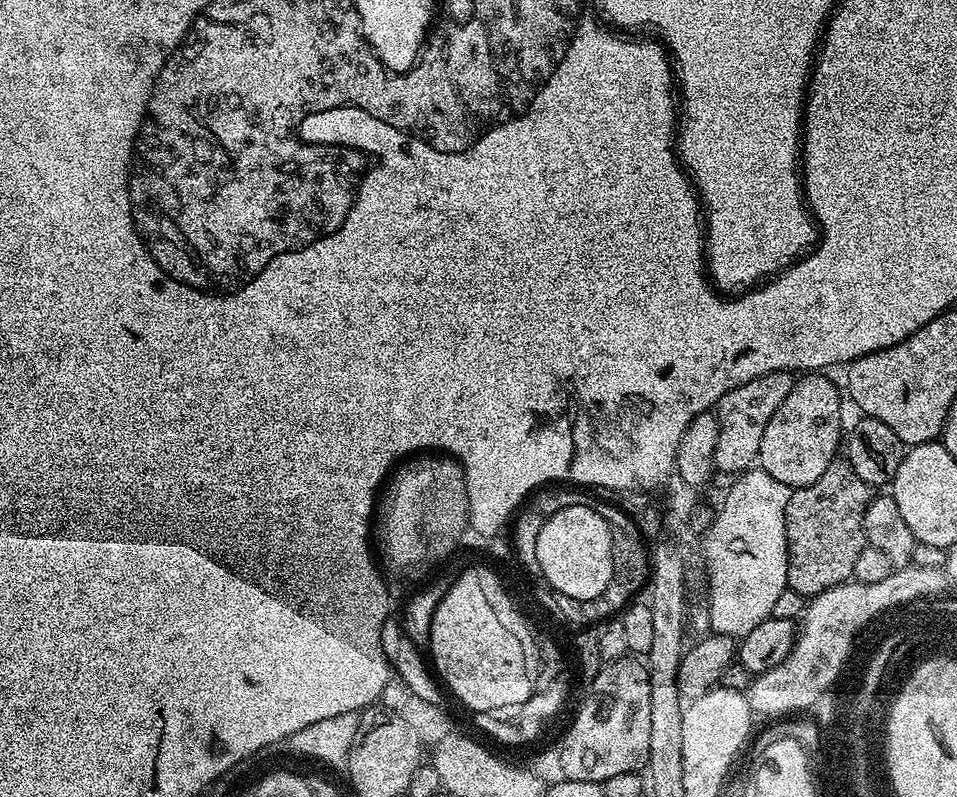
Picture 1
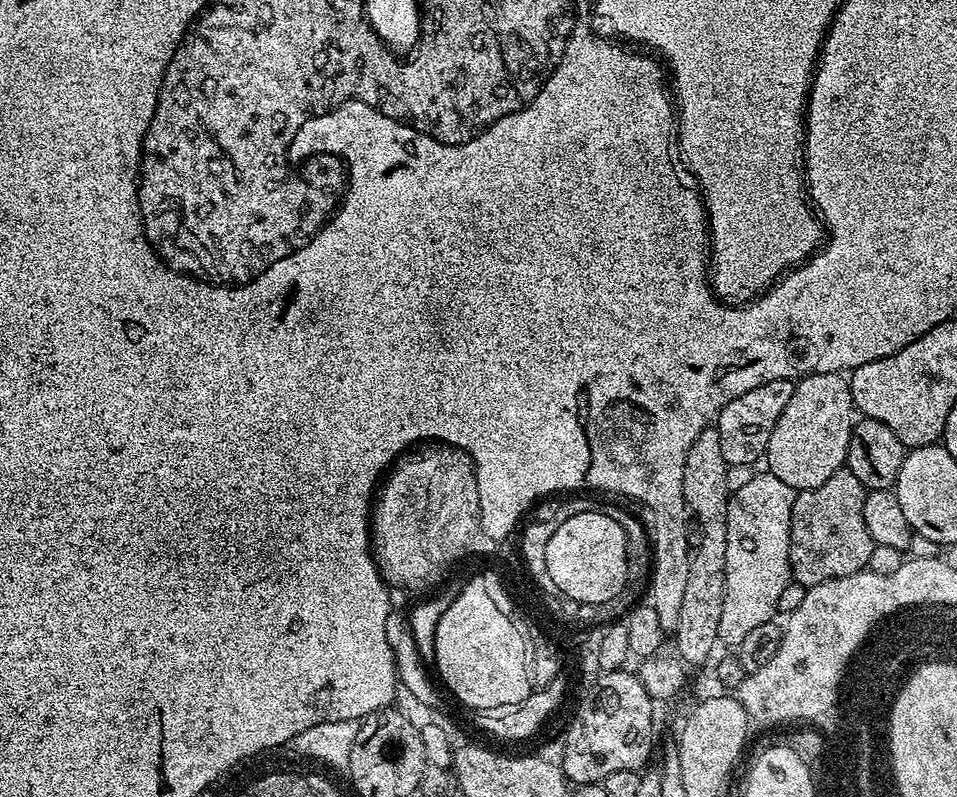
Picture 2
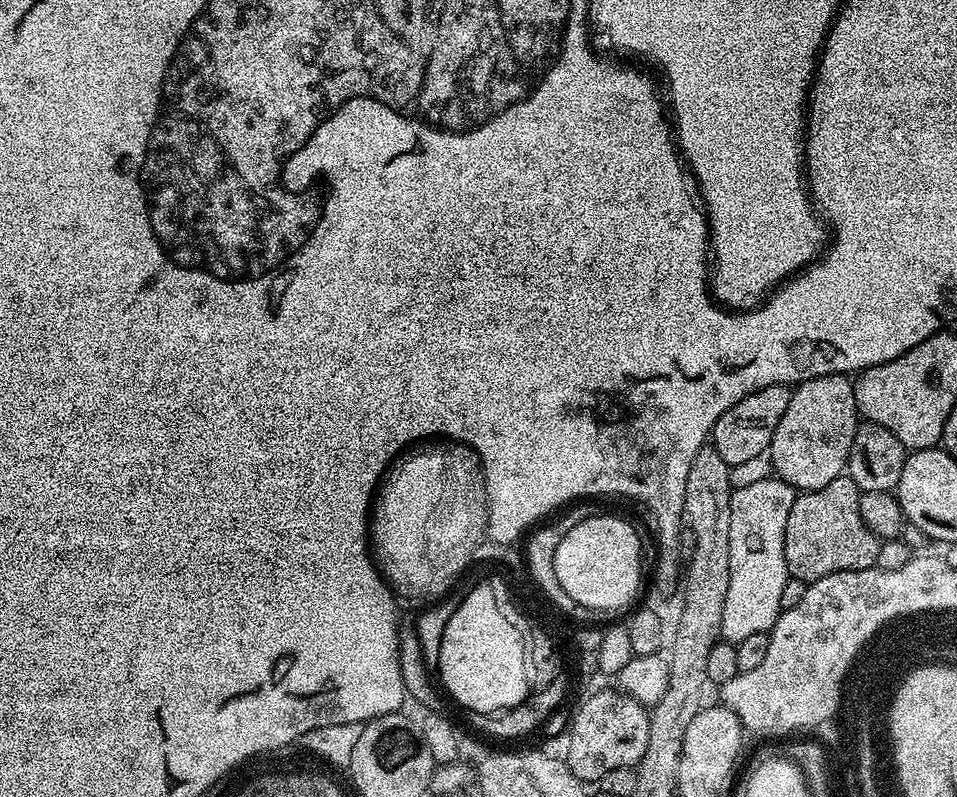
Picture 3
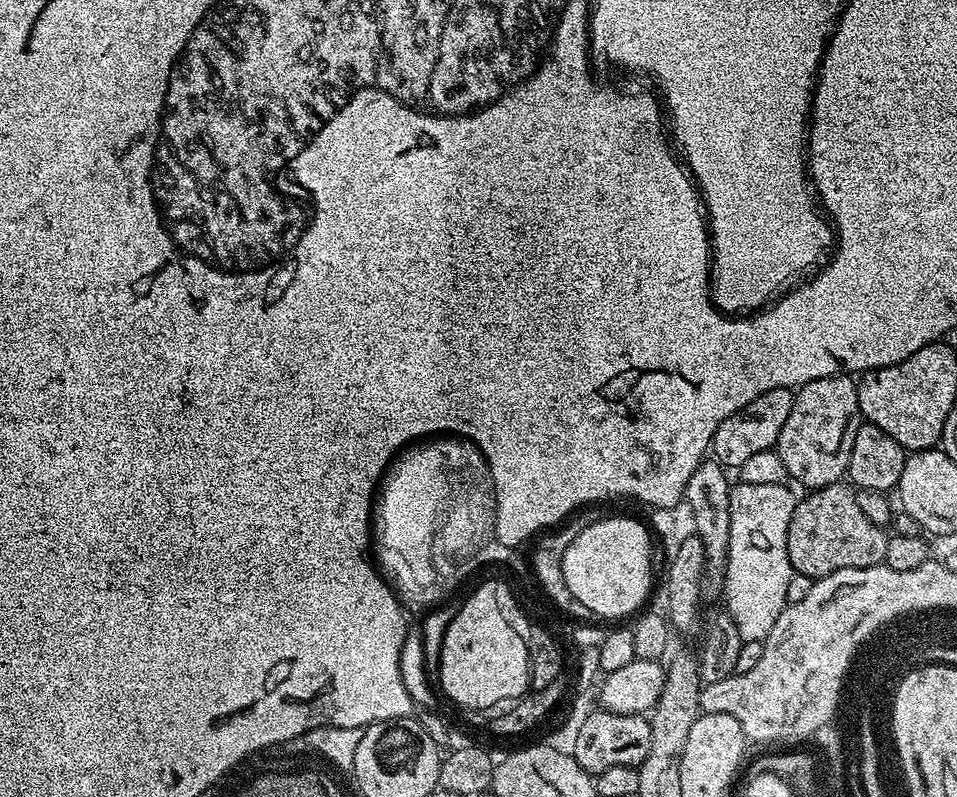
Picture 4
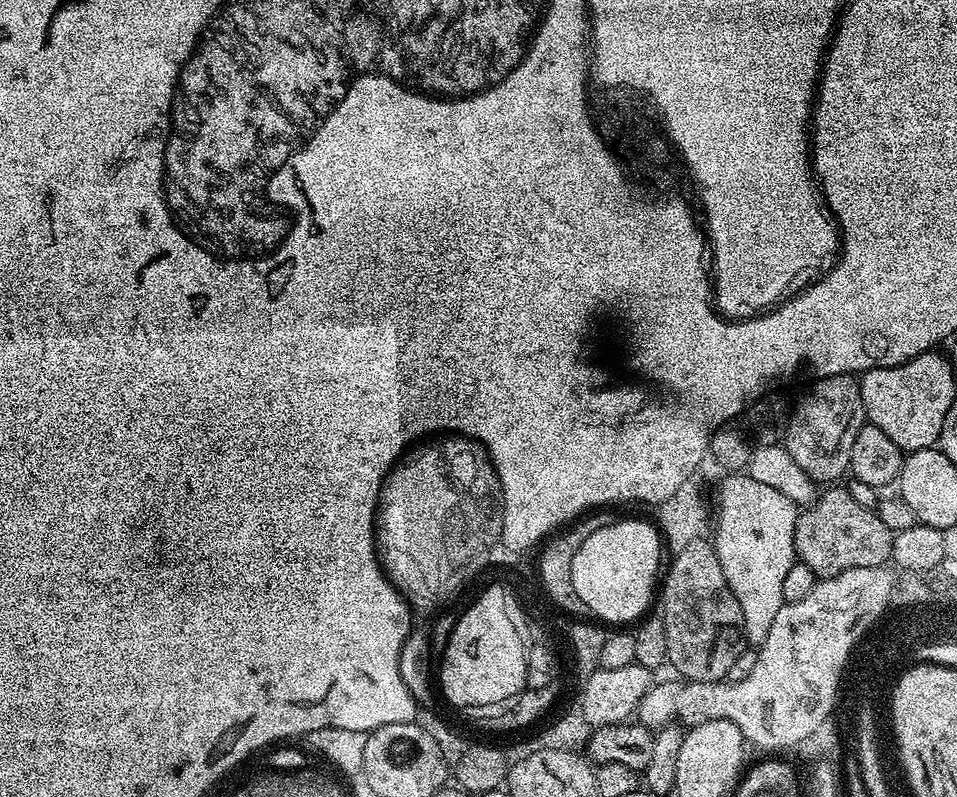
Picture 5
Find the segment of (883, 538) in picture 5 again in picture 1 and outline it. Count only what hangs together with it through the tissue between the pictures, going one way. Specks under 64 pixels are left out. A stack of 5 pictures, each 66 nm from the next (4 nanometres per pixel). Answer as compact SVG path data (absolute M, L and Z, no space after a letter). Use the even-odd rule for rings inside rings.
M847 458L832 460L818 482L793 491L790 502L786 502L788 587L811 598L852 580L854 561L866 547L864 519L873 495L873 485L854 474Z

